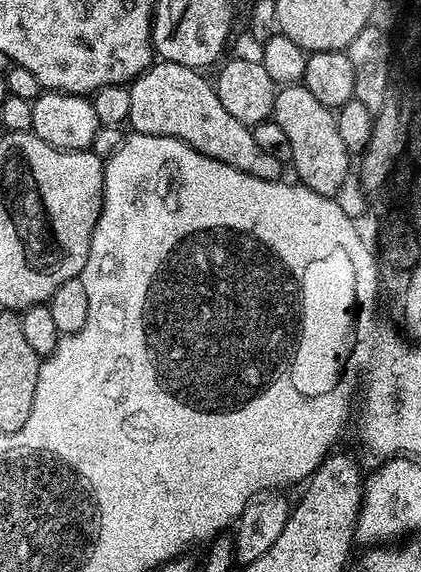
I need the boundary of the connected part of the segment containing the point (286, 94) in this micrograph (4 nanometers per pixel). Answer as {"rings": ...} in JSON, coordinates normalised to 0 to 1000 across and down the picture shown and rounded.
{"rings":[[[672,149],[656,157],[644,206],[667,219],[686,247],[686,292],[701,297],[698,311],[743,337],[793,344],[829,311],[829,266],[819,247],[810,247],[810,233],[800,233],[798,196],[762,184],[762,177],[717,149]]]}

